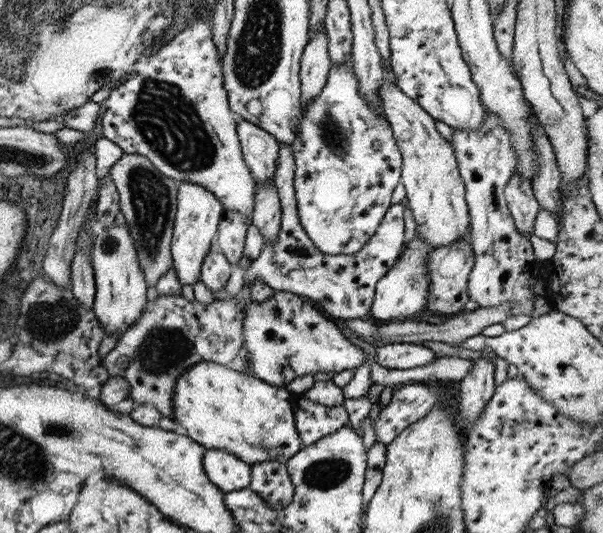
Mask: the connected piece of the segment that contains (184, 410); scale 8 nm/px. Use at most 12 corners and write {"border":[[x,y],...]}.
{"border":[[198,362],[171,394],[178,429],[248,466],[303,447],[292,394]]}

